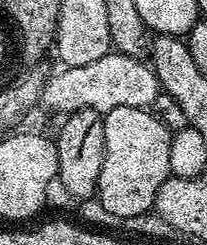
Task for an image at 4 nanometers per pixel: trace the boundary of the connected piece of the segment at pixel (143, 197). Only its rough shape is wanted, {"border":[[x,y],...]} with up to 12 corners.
{"border":[[149,108],[104,114],[96,201],[151,212],[172,176],[170,130]]}

